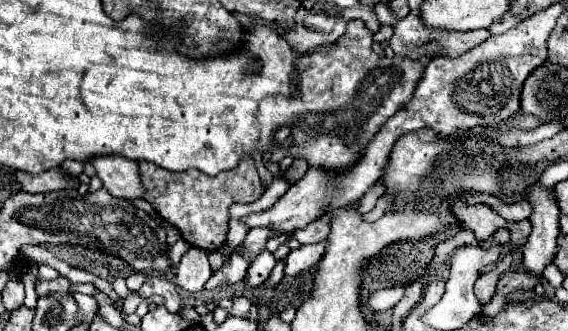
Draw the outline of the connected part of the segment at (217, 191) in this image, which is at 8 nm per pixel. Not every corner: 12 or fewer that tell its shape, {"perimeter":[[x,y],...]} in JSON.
{"perimeter":[[251,157],[209,177],[139,163],[149,201],[187,243],[215,251],[229,205],[263,195]]}

